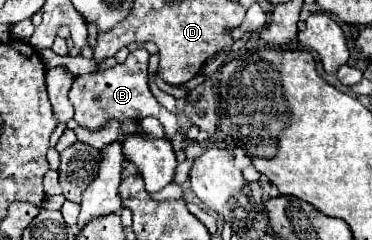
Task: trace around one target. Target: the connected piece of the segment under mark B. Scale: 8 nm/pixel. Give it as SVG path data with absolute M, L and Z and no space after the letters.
M135 48L129 52L129 56L123 64L117 64L109 70L99 70L93 74L77 76L77 80L73 82L73 86L69 90L69 100L77 102L77 106L73 106L75 108L75 120L85 128L97 130L109 118L143 120L145 116L153 116L163 124L165 138L171 142L173 136L179 132L177 118L175 118L175 114L165 110L155 100L155 96L151 94L149 84L147 84L147 80L149 80L147 78L147 60L149 60L149 52L145 48Z

